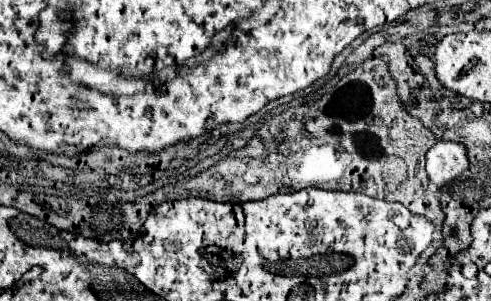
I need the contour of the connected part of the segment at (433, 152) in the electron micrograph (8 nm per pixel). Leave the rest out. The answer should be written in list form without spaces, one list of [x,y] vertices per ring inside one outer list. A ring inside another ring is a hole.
[[[437,142],[427,152],[427,174],[437,186],[449,184],[455,176],[469,168],[465,146],[457,142]]]

